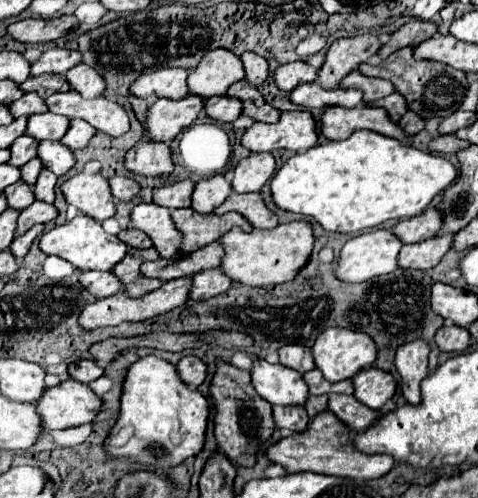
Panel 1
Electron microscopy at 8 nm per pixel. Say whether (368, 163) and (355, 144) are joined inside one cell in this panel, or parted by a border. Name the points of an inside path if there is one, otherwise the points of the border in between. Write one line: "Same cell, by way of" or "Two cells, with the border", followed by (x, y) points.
Same cell, by way of (371, 158)

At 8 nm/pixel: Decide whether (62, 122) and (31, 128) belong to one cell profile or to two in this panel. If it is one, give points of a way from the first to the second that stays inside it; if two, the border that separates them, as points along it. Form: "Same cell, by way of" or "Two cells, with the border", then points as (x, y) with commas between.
Same cell, by way of (46, 119)

